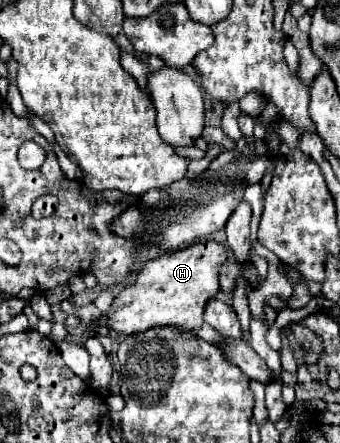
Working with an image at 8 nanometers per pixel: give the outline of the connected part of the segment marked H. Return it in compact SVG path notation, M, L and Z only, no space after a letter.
M209 241L145 261L133 287L123 289L113 299L111 309L99 317L99 325L107 325L123 335L137 335L163 325L177 331L197 331L203 325L205 303L219 291L219 269L225 265L225 253L223 245Z

